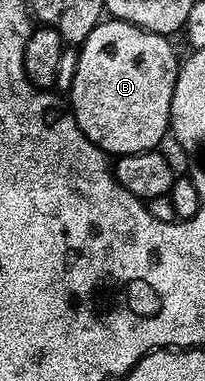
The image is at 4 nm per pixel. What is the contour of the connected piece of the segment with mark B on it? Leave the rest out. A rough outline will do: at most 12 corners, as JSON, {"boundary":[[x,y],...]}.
{"boundary":[[103,19],[68,92],[103,153],[168,137],[169,36]]}

